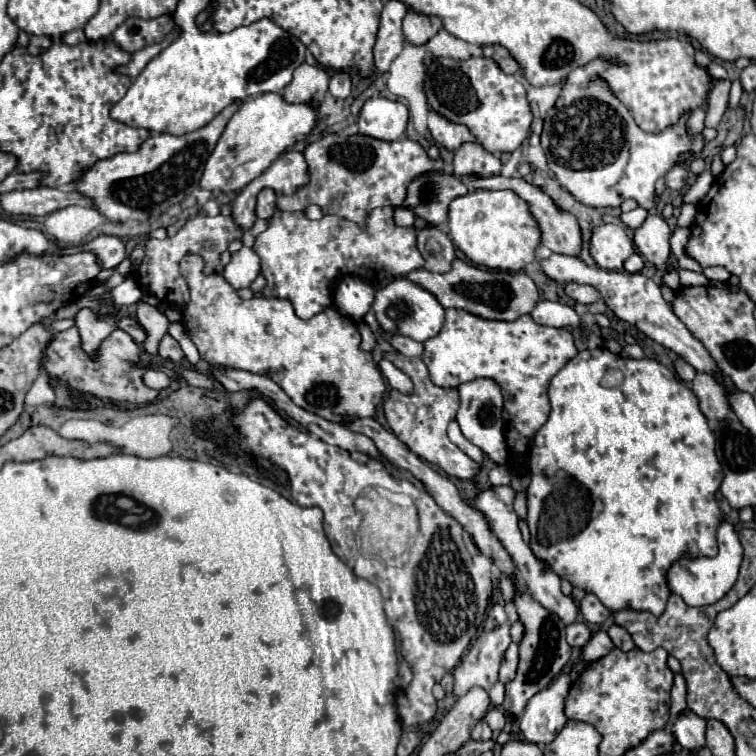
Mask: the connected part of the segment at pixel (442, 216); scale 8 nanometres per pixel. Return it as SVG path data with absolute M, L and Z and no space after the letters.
M424 173L410 183L404 207L410 207L430 225L444 225L448 221L450 201L466 193L466 185L452 173Z

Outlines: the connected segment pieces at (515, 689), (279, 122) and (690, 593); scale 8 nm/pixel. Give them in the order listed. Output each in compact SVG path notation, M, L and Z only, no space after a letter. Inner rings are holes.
M516 583L516 591L522 593L520 597L516 597L516 607L520 613L520 621L526 627L526 635L520 643L520 667L516 679L506 685L506 699L502 709L506 711L508 719L520 717L524 713L524 707L530 701L530 697L536 695L540 689L546 689L554 681L554 677L560 675L564 665L570 661L572 653L572 647L564 641L566 625L560 621L560 617L556 617L556 613L544 609L538 601L534 601L520 583Z
M276 93L250 97L230 117L216 149L206 161L204 173L200 177L200 187L208 191L222 191L222 193L240 191L252 179L260 177L280 153L290 149L294 143L306 139L316 127L316 121L318 115L310 105L286 103Z
M722 523L718 527L718 555L716 557L698 557L698 559L680 559L672 569L668 571L668 585L672 593L680 595L688 605L702 607L702 605L714 605L718 603L736 583L738 571L742 563L742 545L738 539L738 533L730 523Z

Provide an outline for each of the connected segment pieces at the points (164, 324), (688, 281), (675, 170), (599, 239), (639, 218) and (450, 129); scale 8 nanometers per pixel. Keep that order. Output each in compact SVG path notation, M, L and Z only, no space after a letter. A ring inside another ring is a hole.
M140 299L136 305L138 305L138 311L136 311L138 323L140 323L140 325L144 327L144 331L146 331L146 341L142 343L142 347L144 347L144 351L152 353L152 351L154 351L152 347L156 347L156 345L160 343L160 339L168 333L170 321L166 319L166 315L164 315L158 307L148 305L148 303L142 301L142 299Z
M680 269L678 274L680 277L680 283L683 287L708 286L711 284L703 273Z
M676 165L666 173L666 185L674 191L680 191L686 185L688 177L690 177L690 171L684 165Z
M598 225L590 237L590 255L600 269L622 271L624 259L634 253L630 233L622 225Z
M636 207L636 209L630 211L630 213L622 213L620 219L622 219L622 223L624 223L626 227L638 229L638 227L644 223L644 219L646 219L646 211L644 211L642 207Z
M430 109L430 113L428 113L428 129L430 129L430 135L434 137L434 141L450 151L458 149L464 141L474 141L474 135L470 133L470 129L466 125L452 123L434 109Z

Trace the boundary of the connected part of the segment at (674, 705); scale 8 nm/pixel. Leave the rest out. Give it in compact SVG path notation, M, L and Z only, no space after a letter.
M676 675L670 693L670 713L672 717L678 717L682 711L686 711L686 681L682 675Z

